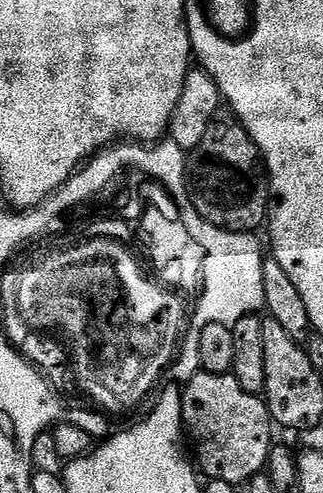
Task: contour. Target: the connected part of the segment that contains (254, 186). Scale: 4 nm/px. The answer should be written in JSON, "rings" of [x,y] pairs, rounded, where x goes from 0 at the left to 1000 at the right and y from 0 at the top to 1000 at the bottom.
{"rings":[[[724,237],[690,239],[669,239],[653,252],[647,270],[635,270],[622,294],[610,294],[610,302],[588,308],[573,377],[607,424],[628,430],[635,448],[700,469],[789,473],[799,471],[799,460],[811,452],[817,458],[833,444],[833,414],[842,402],[827,341],[814,329],[814,314],[802,308],[802,296],[780,286],[740,243]]]}

